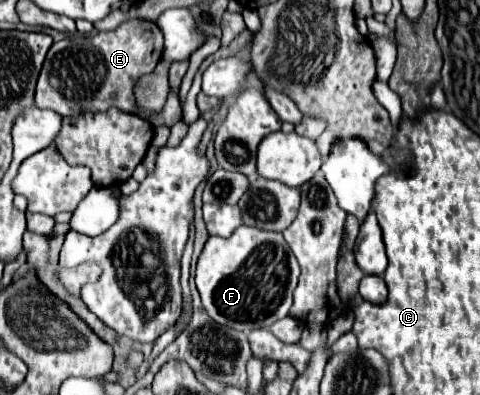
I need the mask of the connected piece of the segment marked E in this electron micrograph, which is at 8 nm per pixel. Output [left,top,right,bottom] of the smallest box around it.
[35,20,163,118]

